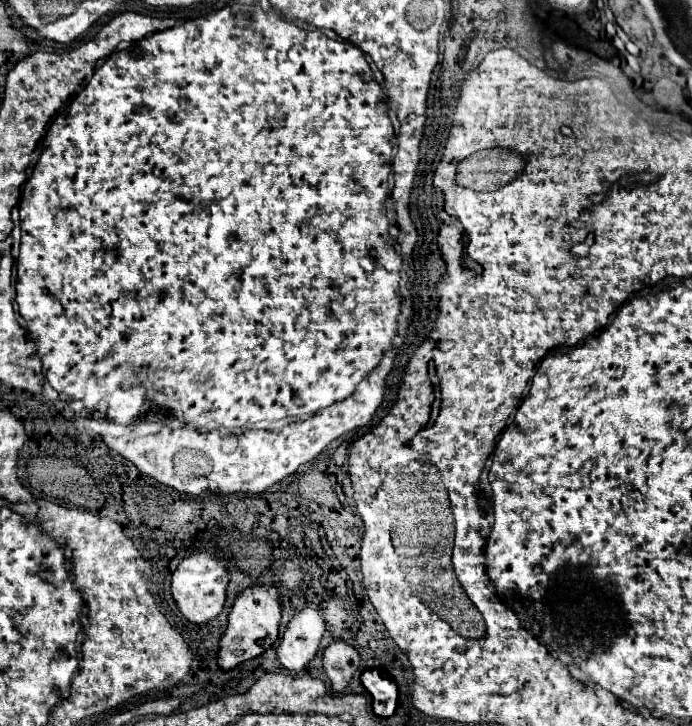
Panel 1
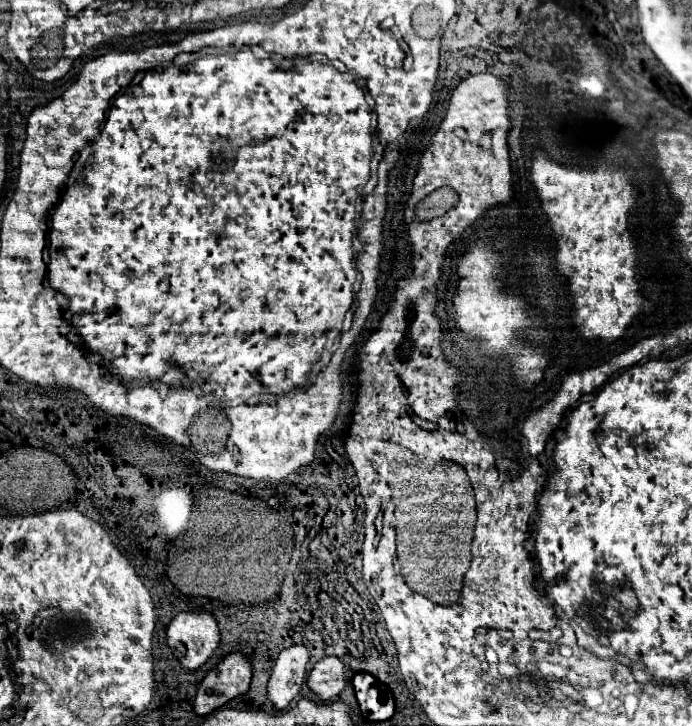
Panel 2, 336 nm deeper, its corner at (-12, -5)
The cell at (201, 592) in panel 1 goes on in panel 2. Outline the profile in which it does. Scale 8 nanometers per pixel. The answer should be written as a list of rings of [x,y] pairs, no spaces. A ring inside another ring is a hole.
[[[196,609],[178,613],[166,629],[168,645],[176,647],[182,643],[186,655],[182,657],[184,669],[198,669],[214,653],[220,643],[218,621],[210,611]]]

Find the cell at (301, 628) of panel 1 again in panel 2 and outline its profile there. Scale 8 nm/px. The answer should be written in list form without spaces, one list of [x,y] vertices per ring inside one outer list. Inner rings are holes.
[[[302,643],[292,645],[278,655],[268,681],[268,699],[276,709],[286,709],[300,693],[306,679],[308,659],[310,651]]]

